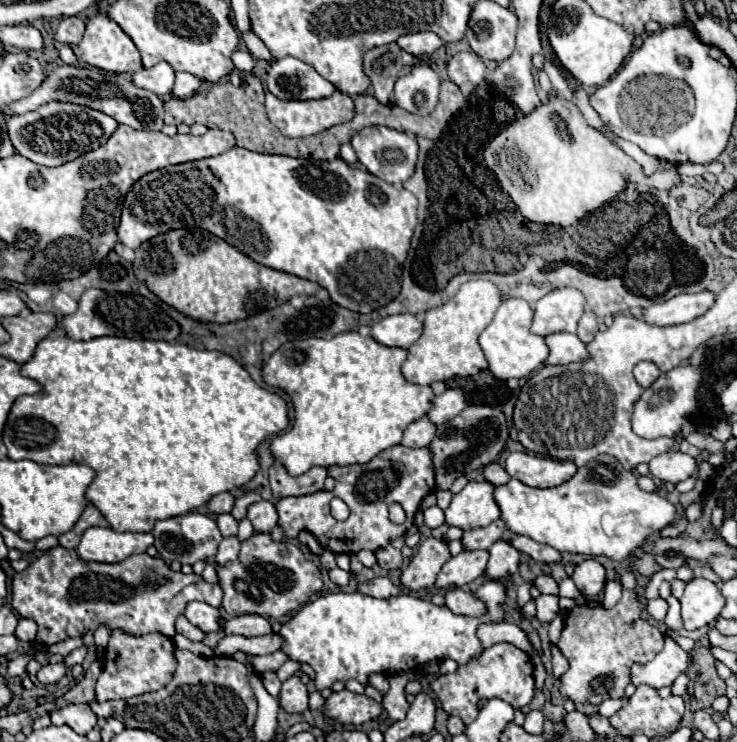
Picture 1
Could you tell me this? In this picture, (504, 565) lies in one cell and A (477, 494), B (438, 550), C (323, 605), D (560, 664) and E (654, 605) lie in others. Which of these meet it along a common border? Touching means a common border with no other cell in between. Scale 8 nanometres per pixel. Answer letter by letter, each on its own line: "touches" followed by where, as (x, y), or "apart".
A: apart
B: apart
C: touches (495, 578)
D: apart
E: apart

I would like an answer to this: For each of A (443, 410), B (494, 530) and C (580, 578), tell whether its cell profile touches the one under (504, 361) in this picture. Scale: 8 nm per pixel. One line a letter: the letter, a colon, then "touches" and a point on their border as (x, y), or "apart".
A: apart
B: apart
C: apart

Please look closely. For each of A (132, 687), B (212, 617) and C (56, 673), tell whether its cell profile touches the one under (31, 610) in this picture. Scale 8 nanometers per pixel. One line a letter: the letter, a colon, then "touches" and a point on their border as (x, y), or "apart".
A: touches (141, 634)
B: touches (204, 602)
C: apart

